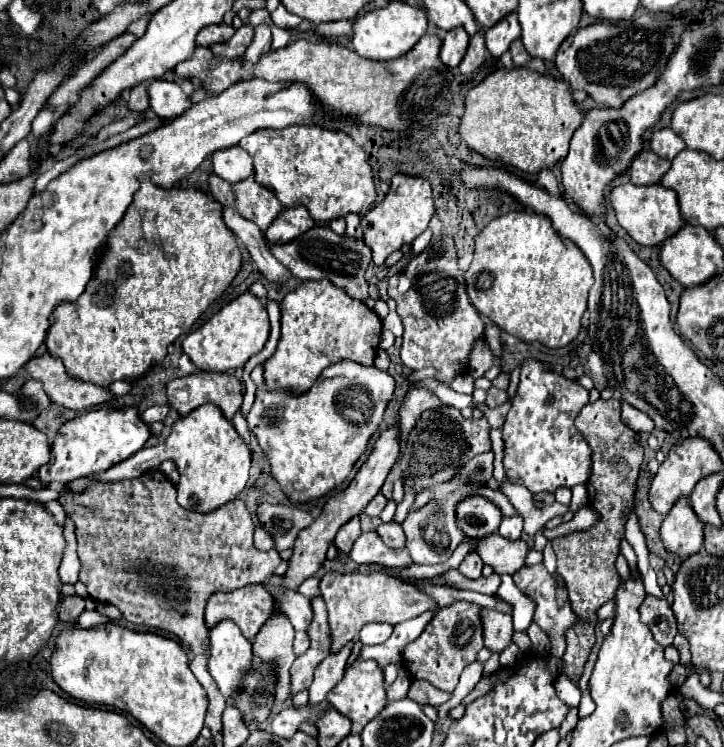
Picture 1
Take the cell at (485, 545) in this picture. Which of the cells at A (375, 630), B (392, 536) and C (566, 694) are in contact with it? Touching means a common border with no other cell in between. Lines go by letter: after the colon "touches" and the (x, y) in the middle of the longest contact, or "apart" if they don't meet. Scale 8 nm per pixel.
A: apart
B: apart
C: apart

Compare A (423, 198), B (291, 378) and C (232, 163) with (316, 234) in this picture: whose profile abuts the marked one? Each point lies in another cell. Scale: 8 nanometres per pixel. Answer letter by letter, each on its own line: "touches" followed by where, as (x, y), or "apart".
A: touches (369, 249)
B: touches (336, 286)
C: apart

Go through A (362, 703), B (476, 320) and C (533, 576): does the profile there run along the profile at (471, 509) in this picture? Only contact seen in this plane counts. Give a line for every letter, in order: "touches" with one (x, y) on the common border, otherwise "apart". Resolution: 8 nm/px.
A: apart
B: apart
C: apart

